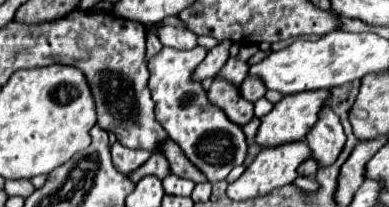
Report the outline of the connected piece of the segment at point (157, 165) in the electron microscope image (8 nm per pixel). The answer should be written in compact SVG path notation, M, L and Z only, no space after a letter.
M152 153L152 157L150 157L144 165L140 165L136 171L132 171L128 177L136 183L136 181L140 181L144 175L156 175L156 177L164 179L168 173L170 173L170 165L168 165L166 157L164 157L162 153Z

